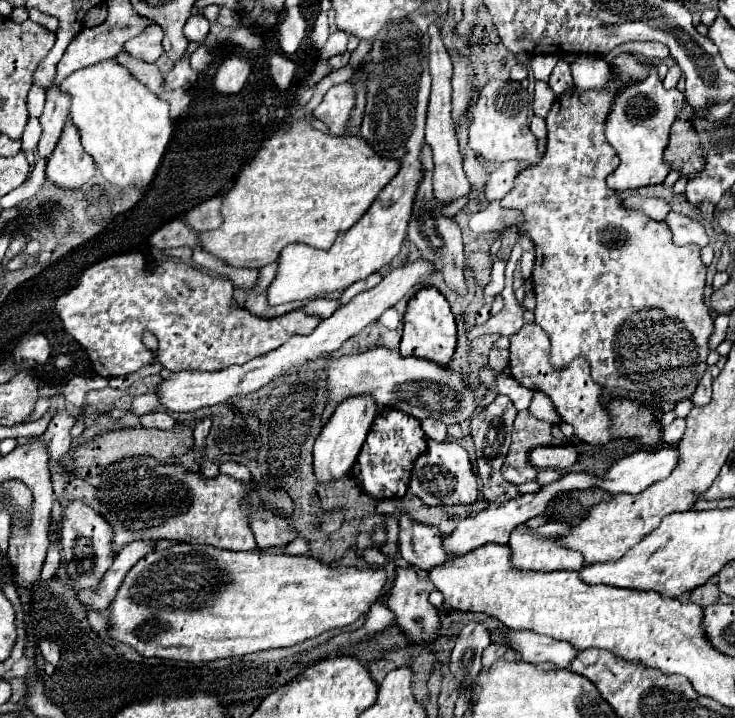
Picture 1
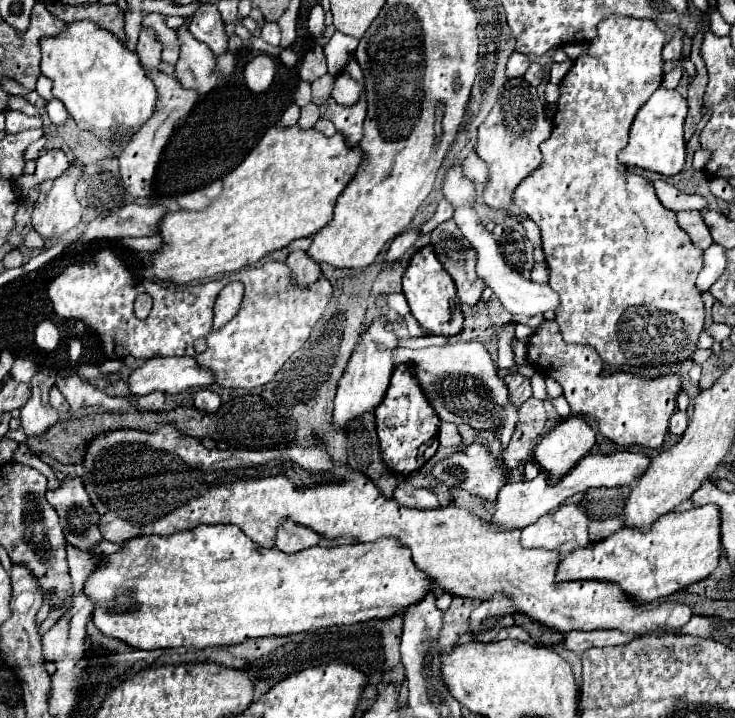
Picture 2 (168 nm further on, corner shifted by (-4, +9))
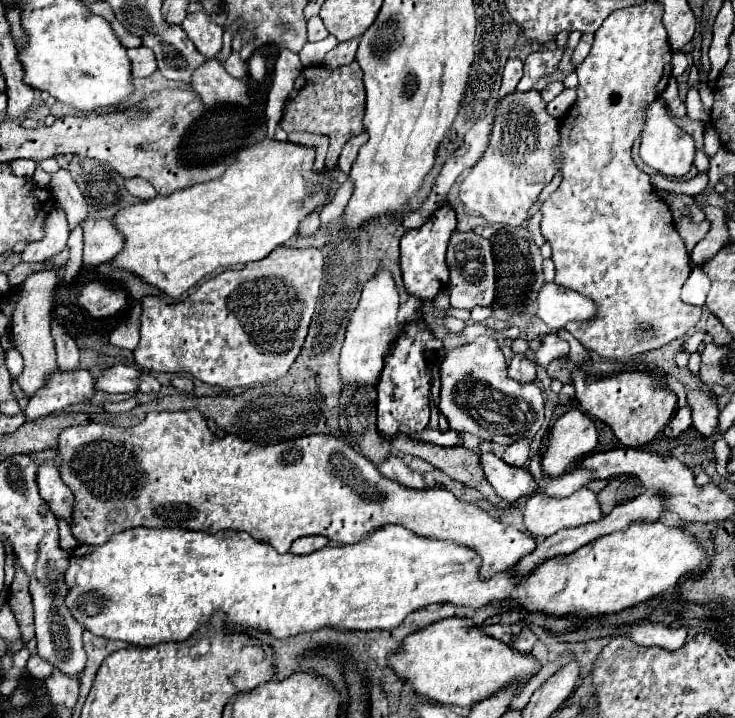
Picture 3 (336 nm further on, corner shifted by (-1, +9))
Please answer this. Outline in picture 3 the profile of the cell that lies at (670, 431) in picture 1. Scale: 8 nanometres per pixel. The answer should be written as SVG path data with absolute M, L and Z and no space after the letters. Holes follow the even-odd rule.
M680 407L676 409L676 413L672 415L670 423L664 427L664 435L670 439L680 437L684 431L692 429L692 419L690 419L690 407Z

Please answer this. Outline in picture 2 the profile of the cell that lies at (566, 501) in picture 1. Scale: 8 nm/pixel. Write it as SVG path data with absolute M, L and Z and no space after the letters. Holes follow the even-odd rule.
M599 487L585 491L581 499L581 509L587 513L589 519L611 519L617 517L623 509L623 503L629 495L631 487Z

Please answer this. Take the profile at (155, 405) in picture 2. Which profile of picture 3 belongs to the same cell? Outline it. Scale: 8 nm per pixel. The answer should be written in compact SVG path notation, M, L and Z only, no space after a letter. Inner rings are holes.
M142 371L140 373L140 381L138 381L138 391L144 393L144 395L156 395L160 391L160 383L152 373Z

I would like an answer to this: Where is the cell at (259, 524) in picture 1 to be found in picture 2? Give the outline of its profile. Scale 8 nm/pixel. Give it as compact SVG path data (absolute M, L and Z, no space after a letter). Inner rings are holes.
M283 521L275 533L275 547L285 553L295 553L305 547L317 545L319 535L313 529L307 529L303 525L295 525L295 521Z

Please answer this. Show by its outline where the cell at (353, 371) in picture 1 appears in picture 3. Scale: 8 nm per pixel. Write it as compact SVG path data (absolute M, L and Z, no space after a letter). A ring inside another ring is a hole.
M484 335L476 337L470 345L452 349L446 353L446 359L440 367L440 379L442 379L442 389L440 389L440 411L446 415L450 427L456 431L464 433L474 433L480 435L488 441L500 443L500 445L512 445L520 439L532 441L536 433L544 425L544 397L542 389L538 383L528 383L520 385L518 381L512 381L506 373L508 365L504 361L502 349L496 341L494 335Z

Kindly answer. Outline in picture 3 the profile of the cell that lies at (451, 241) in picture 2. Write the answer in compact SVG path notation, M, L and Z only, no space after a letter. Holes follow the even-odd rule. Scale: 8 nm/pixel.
M456 231L448 245L446 263L450 269L448 287L450 287L450 305L452 307L472 311L476 305L490 307L494 303L496 271L494 271L494 255L492 255L488 239L484 239L482 235L478 235L474 231L468 231L468 233Z

